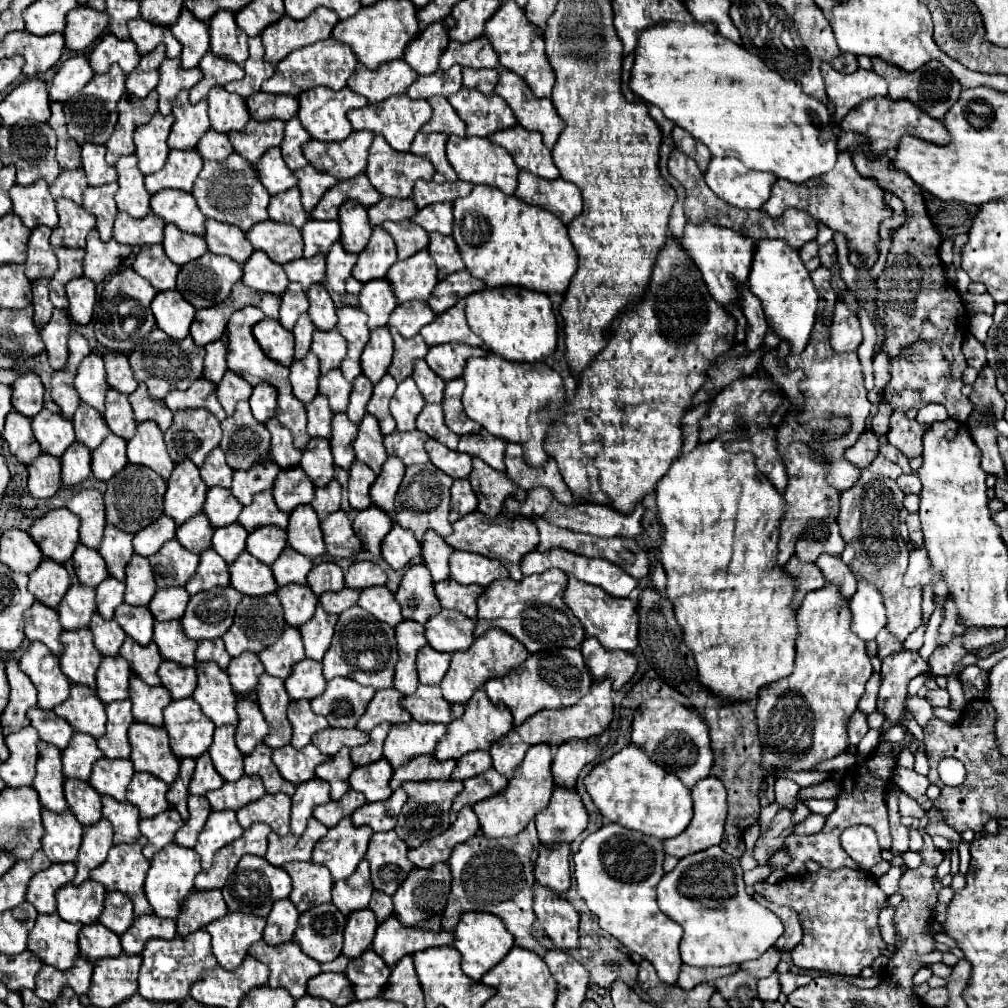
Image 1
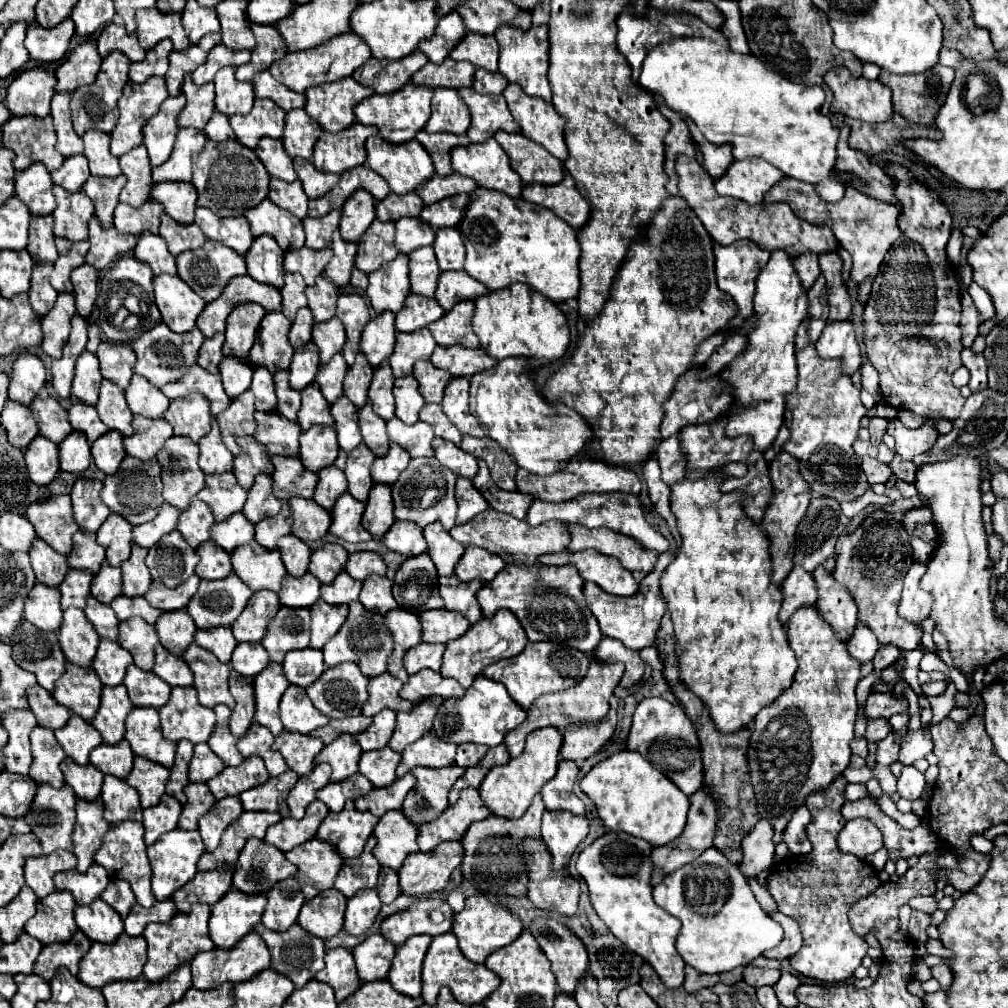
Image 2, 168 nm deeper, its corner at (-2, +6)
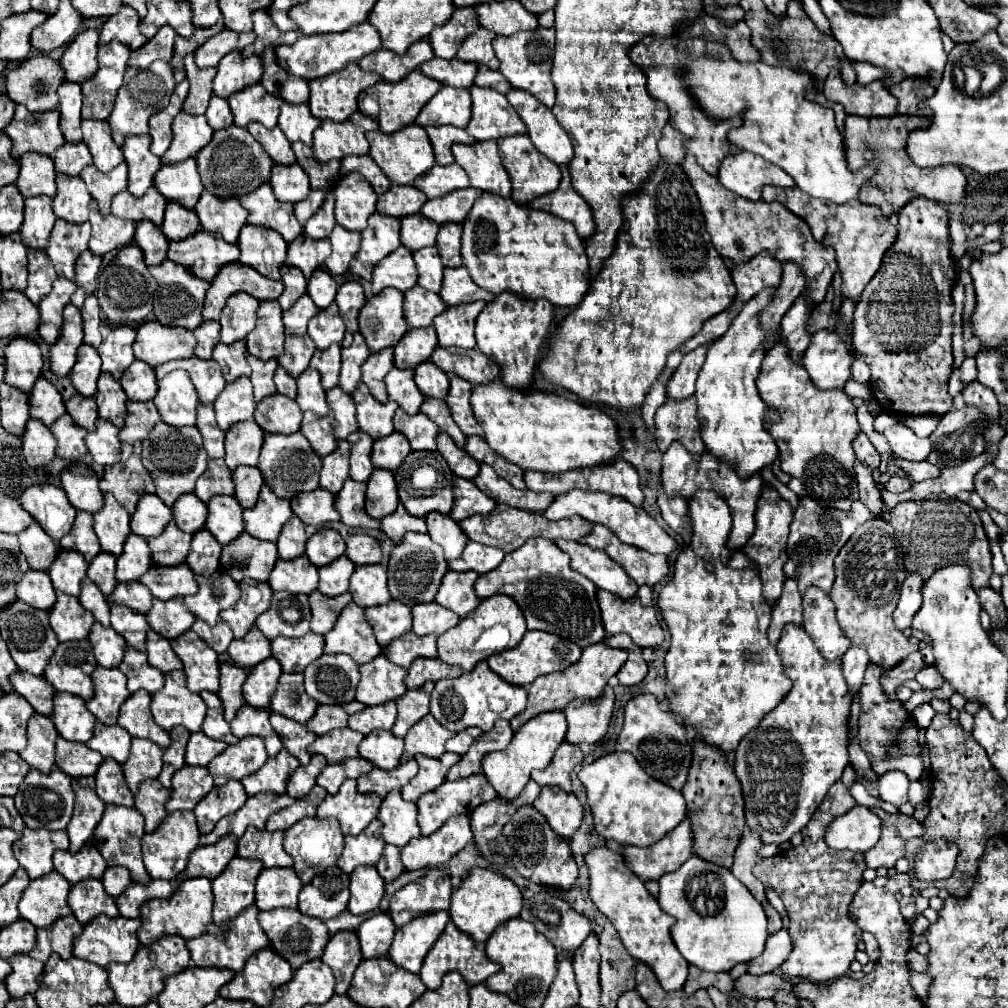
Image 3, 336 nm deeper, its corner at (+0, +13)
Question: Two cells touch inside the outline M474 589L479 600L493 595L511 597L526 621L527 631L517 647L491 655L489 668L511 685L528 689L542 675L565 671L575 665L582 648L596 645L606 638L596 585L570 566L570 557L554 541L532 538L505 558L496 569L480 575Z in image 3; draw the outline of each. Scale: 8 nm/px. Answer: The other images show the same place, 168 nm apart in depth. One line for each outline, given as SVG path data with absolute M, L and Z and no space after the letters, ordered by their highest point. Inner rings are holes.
M532 538L525 541L505 558L496 569L480 575L474 589L479 600L493 595L511 597L526 621L527 630L554 633L562 639L573 641L579 648L596 645L606 638L601 611L597 602L596 585L570 566L570 557L554 541Z
M527 630L517 647L504 651L503 653L491 655L486 660L486 663L489 664L489 668L493 672L497 673L507 683L528 689L529 685L537 677L542 677L542 675L547 675L548 673L565 671L567 668L575 665L581 655L582 648L579 648L577 644L573 644L573 641L562 639L554 635L554 633Z

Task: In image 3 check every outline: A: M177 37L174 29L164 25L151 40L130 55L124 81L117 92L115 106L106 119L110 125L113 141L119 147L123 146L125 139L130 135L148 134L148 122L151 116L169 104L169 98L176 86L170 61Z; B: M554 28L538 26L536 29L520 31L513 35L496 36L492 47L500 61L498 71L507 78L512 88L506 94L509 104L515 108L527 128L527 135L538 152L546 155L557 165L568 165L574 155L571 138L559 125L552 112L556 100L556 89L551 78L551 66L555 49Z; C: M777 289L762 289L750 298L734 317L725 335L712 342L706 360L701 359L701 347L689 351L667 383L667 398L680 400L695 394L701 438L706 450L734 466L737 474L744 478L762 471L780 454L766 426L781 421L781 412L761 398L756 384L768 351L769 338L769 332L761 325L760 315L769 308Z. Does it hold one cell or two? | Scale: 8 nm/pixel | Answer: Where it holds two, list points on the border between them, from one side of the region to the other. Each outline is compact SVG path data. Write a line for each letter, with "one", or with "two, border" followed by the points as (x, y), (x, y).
A: two, border (169, 62), (157, 59), (144, 68), (128, 66)
B: two, border (512, 88), (531, 92), (543, 104), (551, 108)
C: two, border (705, 361), (698, 372), (695, 382), (695, 393)

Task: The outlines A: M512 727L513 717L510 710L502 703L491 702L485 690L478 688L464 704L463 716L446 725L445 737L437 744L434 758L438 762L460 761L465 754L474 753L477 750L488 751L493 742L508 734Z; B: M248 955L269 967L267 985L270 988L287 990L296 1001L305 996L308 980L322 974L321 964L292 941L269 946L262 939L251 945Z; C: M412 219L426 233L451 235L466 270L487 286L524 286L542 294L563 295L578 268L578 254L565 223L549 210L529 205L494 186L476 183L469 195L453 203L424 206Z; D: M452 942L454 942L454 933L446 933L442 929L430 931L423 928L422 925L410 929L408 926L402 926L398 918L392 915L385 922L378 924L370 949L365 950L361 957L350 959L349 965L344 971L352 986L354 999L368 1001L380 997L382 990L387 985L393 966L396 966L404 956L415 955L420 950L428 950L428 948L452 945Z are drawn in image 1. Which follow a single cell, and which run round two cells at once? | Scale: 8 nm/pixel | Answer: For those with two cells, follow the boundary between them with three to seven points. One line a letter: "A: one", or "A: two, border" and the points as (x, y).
A: one
B: one
C: two, border (452, 203), (453, 219), (451, 234)
D: two, border (370, 949), (382, 959), (391, 969)

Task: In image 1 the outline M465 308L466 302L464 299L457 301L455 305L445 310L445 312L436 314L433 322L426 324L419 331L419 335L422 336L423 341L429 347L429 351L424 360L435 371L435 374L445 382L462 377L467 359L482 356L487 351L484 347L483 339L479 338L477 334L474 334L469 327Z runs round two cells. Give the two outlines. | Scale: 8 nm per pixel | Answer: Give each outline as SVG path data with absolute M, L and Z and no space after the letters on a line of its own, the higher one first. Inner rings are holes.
M464 299L457 301L445 312L436 314L433 322L426 324L419 331L427 347L436 346L437 344L446 344L449 342L459 342L471 346L484 347L482 338L474 334L465 313L466 302Z
M449 342L429 347L425 356L429 367L445 382L462 377L468 358L486 354L485 347L471 346L465 343Z

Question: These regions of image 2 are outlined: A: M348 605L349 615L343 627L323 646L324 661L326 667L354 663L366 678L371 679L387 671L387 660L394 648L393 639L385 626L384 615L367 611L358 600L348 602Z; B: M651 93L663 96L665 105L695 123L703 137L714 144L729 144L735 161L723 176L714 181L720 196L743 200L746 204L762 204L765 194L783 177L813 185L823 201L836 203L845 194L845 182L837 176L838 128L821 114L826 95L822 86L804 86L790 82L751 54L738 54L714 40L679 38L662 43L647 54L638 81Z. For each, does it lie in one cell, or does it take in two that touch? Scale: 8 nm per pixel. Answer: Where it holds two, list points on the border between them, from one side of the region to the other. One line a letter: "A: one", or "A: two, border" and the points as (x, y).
A: one
B: two, border (735, 161), (737, 159), (759, 157), (772, 163), (785, 176)

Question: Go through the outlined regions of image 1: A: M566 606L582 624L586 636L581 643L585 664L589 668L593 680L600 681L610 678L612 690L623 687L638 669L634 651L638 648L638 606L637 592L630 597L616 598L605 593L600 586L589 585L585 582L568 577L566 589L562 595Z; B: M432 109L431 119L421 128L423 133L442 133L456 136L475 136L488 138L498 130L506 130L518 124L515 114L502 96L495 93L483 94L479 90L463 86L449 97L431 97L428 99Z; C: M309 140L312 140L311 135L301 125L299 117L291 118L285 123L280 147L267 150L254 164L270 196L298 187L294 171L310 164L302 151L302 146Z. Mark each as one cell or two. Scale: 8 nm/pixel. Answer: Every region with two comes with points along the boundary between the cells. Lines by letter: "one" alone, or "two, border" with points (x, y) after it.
A: two, border (586, 635), (592, 635), (607, 649), (622, 649), (633, 653)
B: two, border (447, 97), (446, 99), (465, 124), (466, 135)
C: two, border (280, 147), (282, 160), (289, 168), (294, 170)

